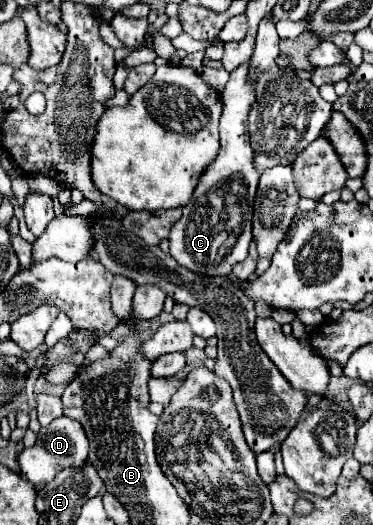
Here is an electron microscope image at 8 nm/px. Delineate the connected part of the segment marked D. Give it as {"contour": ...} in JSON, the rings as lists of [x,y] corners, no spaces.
{"contour":[[[60,416],[56,420],[52,420],[52,424],[44,426],[38,430],[36,434],[36,444],[32,448],[24,448],[18,454],[18,466],[22,470],[22,474],[34,484],[48,484],[50,480],[54,480],[54,476],[72,466],[72,464],[84,464],[84,460],[88,458],[88,438],[84,436],[84,428],[80,428],[80,422]]]}

